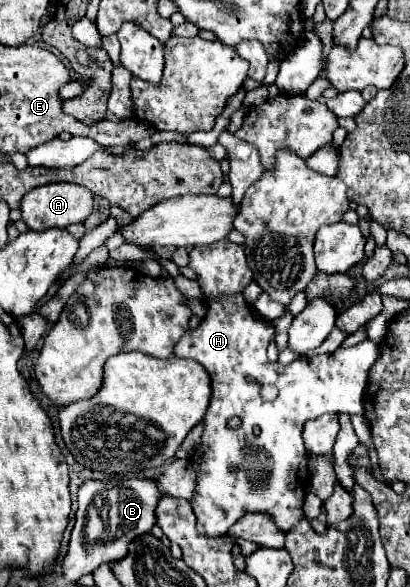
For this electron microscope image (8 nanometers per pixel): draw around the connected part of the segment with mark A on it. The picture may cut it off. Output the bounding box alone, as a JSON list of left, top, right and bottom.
[22,184,92,230]

